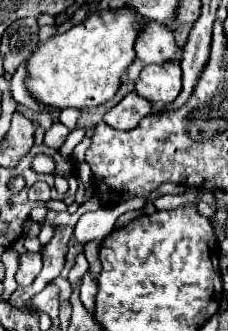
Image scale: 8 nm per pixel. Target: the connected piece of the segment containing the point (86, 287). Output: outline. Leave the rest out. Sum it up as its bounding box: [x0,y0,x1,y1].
[80,273,96,313]

